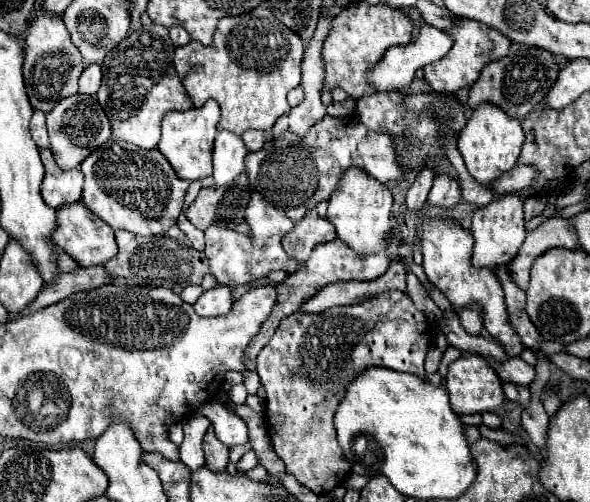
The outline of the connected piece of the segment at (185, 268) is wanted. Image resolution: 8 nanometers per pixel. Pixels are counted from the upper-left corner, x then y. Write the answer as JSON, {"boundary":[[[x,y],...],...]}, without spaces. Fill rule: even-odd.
{"boundary":[[[173,226],[161,236],[135,236],[127,230],[115,232],[119,254],[105,264],[105,268],[119,280],[131,284],[131,286],[143,286],[143,288],[173,288],[173,286],[191,286],[201,284],[203,276],[209,273],[209,263],[204,252],[197,252],[191,248],[187,236],[179,230],[179,226]]]}

